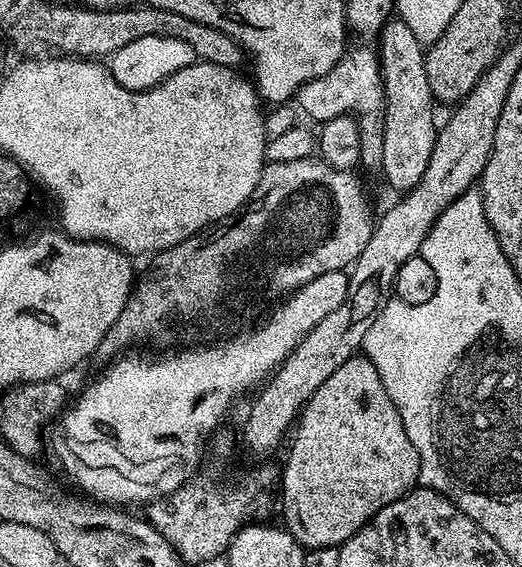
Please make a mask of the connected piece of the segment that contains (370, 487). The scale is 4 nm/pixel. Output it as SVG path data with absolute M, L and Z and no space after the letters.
M363 354L351 356L349 360L342 362L342 366L338 366L338 370L334 370L334 374L330 374L330 378L326 378L326 382L322 382L322 386L318 386L318 390L314 390L314 394L309 398L304 409L300 411L294 425L294 431L290 436L290 444L291 440L292 449L288 452L288 461L285 462L284 472L282 468L282 475L278 480L278 492L282 497L282 508L284 504L282 524L291 536L299 542L301 548L305 550L310 548L335 548L346 543L366 521L374 518L374 514L378 514L378 510L390 506L390 502L402 498L406 493L417 487L420 478L418 450L414 450L414 446L410 444L410 438L406 434L406 426L402 426L402 418L398 414L394 402L390 402L390 394L386 394L386 386L382 386L382 378L378 374L378 370L374 370L374 362L370 362L367 356Z

